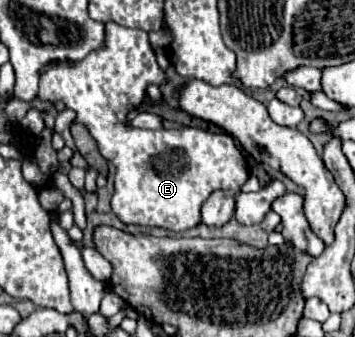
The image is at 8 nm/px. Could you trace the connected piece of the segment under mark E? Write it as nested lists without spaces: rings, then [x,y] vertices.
[[[107,23],[105,27],[105,47],[77,61],[75,67],[53,65],[39,81],[37,97],[51,105],[63,101],[65,107],[73,111],[75,99],[83,99],[77,107],[77,121],[89,129],[101,155],[117,169],[111,209],[125,225],[161,227],[177,233],[191,229],[199,225],[201,203],[215,189],[239,193],[241,185],[249,179],[249,165],[227,133],[215,133],[215,139],[205,139],[205,133],[171,133],[167,129],[143,131],[127,127],[127,111],[139,107],[147,85],[161,85],[165,73],[155,61],[145,31],[115,23]]]

